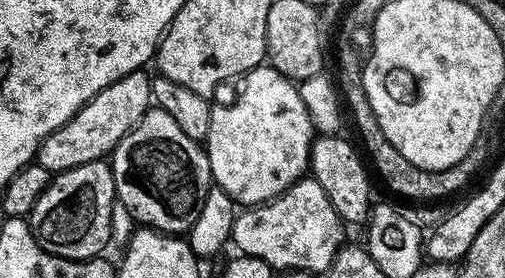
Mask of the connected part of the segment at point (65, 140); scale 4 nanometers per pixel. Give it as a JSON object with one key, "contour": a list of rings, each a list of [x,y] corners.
{"contour":[[[135,70],[110,84],[110,88],[102,88],[69,122],[42,140],[35,161],[55,176],[82,164],[107,159],[153,105],[152,78],[146,75],[144,70]]]}

